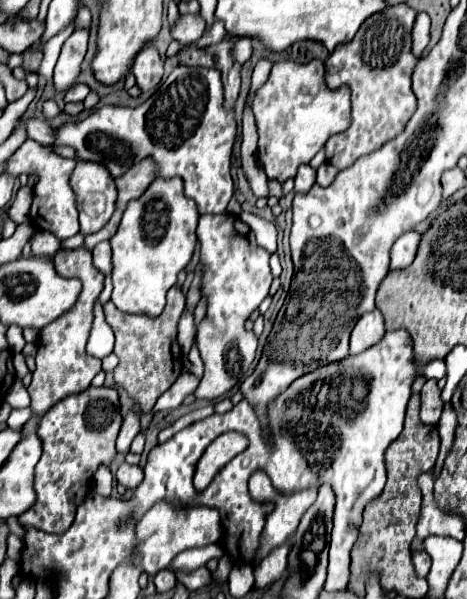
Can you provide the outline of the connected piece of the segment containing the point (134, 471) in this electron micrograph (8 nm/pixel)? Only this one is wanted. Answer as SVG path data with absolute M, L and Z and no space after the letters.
M122 463L116 471L116 481L122 483L126 489L134 489L140 481L142 481L144 473L140 465L130 465L130 463Z

